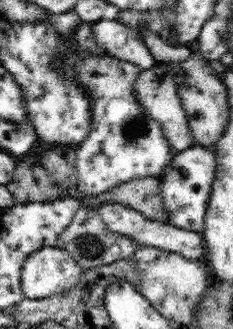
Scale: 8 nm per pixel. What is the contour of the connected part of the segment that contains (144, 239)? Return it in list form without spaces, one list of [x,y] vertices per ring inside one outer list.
[[[103,203],[97,208],[101,220],[109,231],[119,233],[125,237],[131,237],[139,246],[155,247],[171,253],[179,253],[181,256],[191,260],[200,260],[205,250],[203,237],[197,232],[183,230],[171,224],[160,223],[152,218],[148,219],[139,211],[119,203]]]

